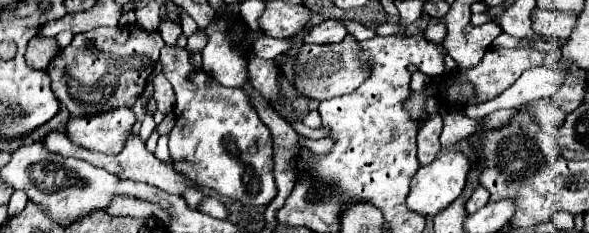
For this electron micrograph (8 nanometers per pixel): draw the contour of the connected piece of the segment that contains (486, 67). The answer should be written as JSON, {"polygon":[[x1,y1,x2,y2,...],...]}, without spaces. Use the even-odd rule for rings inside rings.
{"polygon":[[489,47,483,55,483,59,473,67,465,71,465,79,473,85,473,89,477,89,477,93,473,93,473,103,483,103,489,99,499,97,505,89,509,89,509,85,513,85,525,69,535,67,535,65,559,65,561,59,561,51,553,49,551,53,541,53,535,49,493,49]]}

